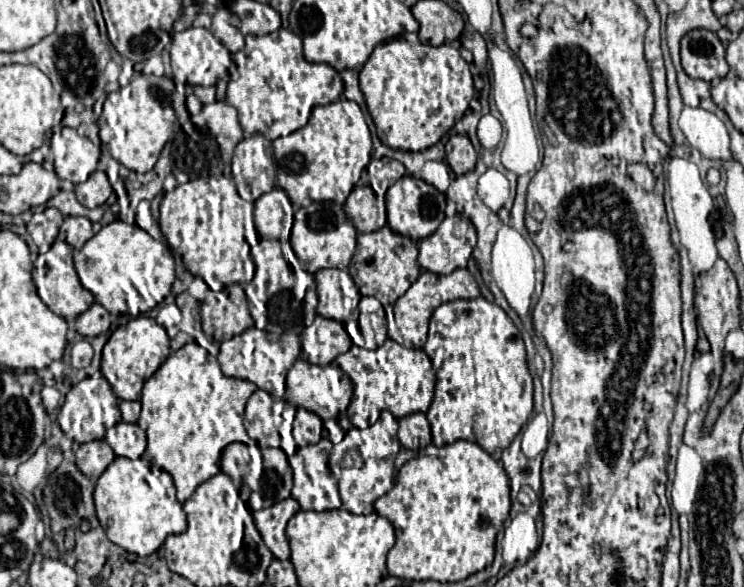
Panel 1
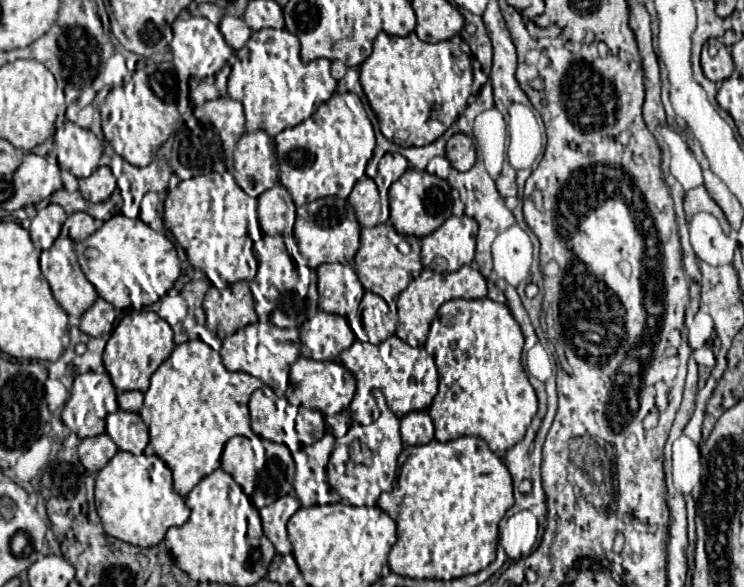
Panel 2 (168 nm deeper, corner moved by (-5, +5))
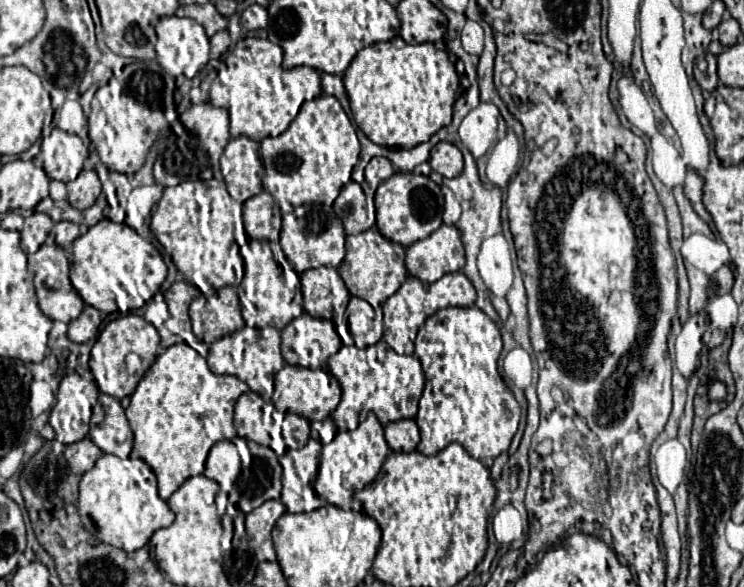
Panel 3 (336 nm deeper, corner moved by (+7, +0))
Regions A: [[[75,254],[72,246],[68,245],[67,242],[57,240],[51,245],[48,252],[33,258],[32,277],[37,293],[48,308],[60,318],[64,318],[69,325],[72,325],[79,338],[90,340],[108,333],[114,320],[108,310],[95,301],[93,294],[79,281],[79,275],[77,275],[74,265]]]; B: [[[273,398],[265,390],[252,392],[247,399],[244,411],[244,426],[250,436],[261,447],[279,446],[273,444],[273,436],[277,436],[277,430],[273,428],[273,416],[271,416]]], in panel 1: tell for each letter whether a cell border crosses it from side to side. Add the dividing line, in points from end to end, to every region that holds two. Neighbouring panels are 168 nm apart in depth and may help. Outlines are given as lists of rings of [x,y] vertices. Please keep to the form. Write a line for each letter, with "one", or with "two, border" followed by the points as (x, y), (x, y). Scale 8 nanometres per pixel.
A: two, border (96, 301), (83, 312), (72, 325)
B: one

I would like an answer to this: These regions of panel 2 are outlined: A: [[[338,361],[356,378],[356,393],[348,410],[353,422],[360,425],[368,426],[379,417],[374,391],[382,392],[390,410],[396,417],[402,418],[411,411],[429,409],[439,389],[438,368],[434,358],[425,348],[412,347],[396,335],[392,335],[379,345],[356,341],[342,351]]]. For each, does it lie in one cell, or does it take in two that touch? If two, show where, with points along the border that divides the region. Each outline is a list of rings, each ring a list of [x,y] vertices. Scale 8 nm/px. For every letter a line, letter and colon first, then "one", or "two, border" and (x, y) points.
A: one

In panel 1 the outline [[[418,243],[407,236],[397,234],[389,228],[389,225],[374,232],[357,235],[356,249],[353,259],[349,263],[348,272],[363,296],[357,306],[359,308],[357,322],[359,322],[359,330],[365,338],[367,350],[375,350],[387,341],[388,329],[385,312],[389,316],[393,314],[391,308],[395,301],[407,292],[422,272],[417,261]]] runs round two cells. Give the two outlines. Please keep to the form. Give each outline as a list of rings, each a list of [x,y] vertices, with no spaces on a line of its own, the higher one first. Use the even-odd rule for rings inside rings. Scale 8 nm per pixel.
[[[389,225],[374,232],[357,235],[356,249],[348,272],[359,288],[361,296],[377,298],[389,316],[393,314],[391,308],[395,301],[407,292],[422,272],[417,261],[418,243],[407,236],[397,234]]]
[[[363,296],[359,300],[359,330],[365,338],[365,348],[375,350],[388,339],[385,310],[377,298]]]

